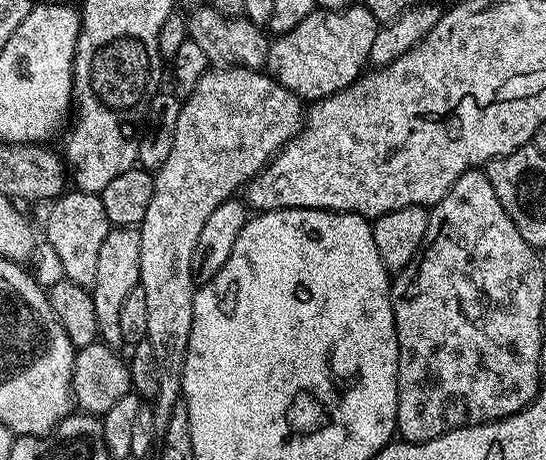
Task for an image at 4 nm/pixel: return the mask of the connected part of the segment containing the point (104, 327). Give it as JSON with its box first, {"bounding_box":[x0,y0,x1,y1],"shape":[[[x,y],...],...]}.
{"bounding_box":[90,228,142,349],"shape":[[[109,228],[106,240],[98,250],[98,275],[90,287],[95,314],[98,317],[99,338],[115,349],[125,344],[121,327],[121,311],[130,291],[140,283],[140,260],[142,259],[142,239],[139,228]]]}

